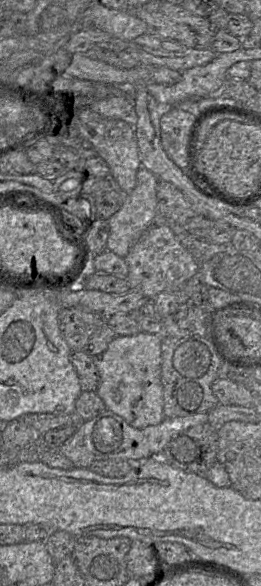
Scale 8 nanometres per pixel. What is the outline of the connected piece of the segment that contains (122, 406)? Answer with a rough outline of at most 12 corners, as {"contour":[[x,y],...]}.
{"contour":[[161,335],[94,357],[98,396],[134,428],[165,419]]}

